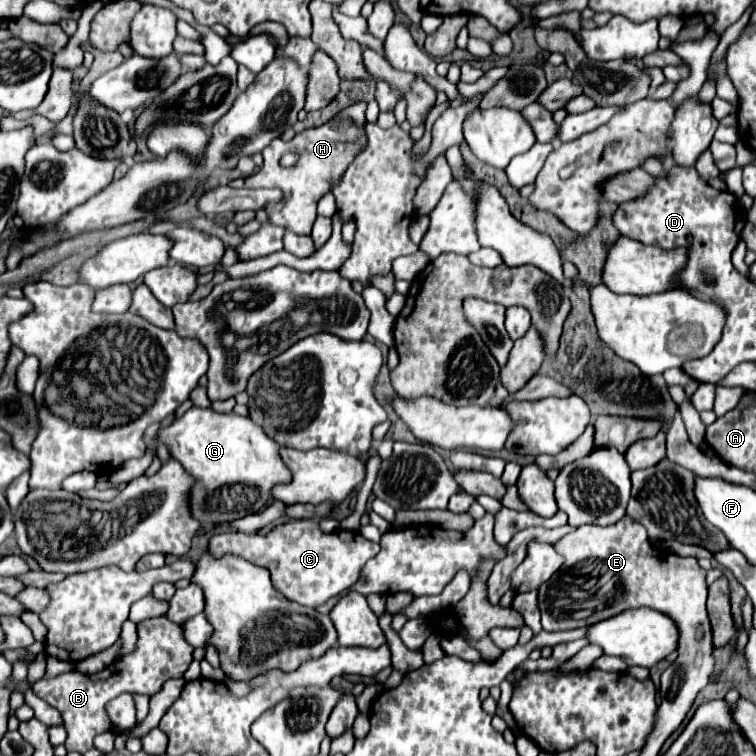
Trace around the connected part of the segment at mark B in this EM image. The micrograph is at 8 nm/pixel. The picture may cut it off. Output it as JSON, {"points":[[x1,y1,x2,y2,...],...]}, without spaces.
{"points":[[165,616,149,618,137,624,137,646,131,654,125,654,123,658,115,660,111,666,97,674,81,674,81,672,65,672,51,680,39,680,33,684,33,690,39,698,49,702,53,708,61,712,61,718,65,722,67,750,75,750,79,754,85,754,93,748,93,738,113,730,111,718,107,716,107,704,117,698,121,692,139,692,147,696,157,694,163,684,169,678,181,678,183,672,189,668,193,660,193,648,185,642,181,626,173,624]]}

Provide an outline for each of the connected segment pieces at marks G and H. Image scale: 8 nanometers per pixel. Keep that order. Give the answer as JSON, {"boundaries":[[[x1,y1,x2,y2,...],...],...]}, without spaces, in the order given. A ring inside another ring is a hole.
{"boundaries":[[[189,408,179,420,171,426,159,430,159,440,163,440,171,452,171,458,179,460,183,468,197,478,197,488,193,488,193,516,201,524,223,524,229,520,243,518,253,512,261,512,269,504,275,502,271,490,277,484,291,482,291,470,285,466,281,458,281,444,271,440,259,424,255,424,247,416,239,416,235,412,219,414,213,408]],[[359,102,355,106,349,106,341,110,329,124,323,124,319,128,311,128,305,132,299,132,291,142,273,140,261,154,265,158,261,170,249,178,239,178,229,182,231,188,279,188,281,200,269,202,265,206,265,212,269,216,269,224,281,226,285,230,291,230,295,234,311,234,315,216,317,216,317,202,323,194,331,190,331,182,341,176,341,168,349,164,349,156,353,156,353,148,357,148,357,140,361,140,361,128,365,126,365,102],[281,152,301,152,301,160,293,168,281,168,279,158]]]}

